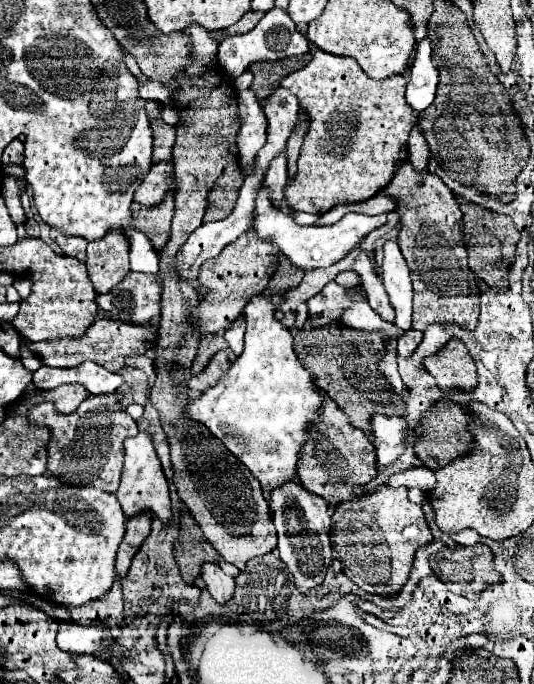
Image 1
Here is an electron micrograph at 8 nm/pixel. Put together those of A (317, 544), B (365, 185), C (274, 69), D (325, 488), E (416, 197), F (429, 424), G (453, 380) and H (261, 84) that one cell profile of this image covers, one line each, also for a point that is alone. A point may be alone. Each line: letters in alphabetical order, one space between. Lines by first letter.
A
B
C H
D
E
F
G

